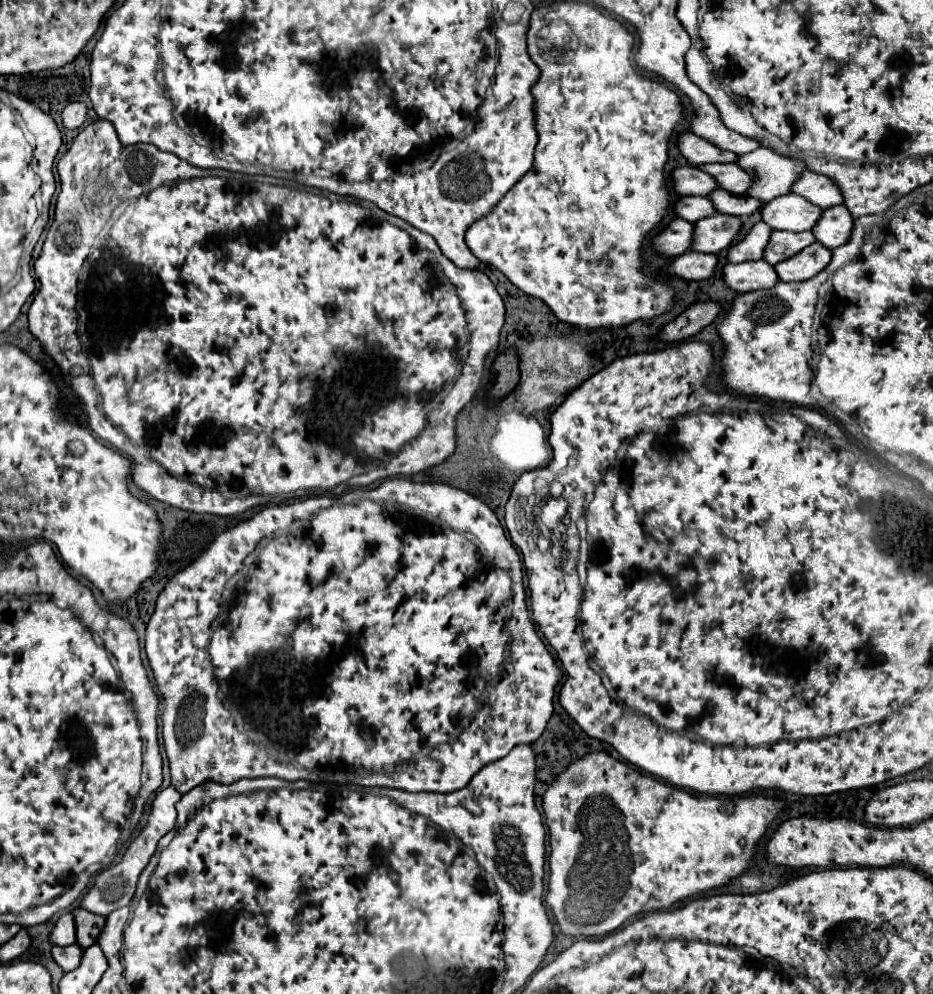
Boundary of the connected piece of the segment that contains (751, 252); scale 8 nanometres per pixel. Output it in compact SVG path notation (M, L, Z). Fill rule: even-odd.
M764 221L756 223L750 233L746 235L746 239L742 239L740 243L736 243L734 247L730 247L728 251L728 259L732 263L742 263L742 261L756 261L764 257L764 249L770 241L770 233L772 227L764 225Z

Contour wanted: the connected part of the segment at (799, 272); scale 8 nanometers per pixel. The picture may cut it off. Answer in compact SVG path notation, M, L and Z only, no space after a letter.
M814 243L808 249L800 251L796 257L790 257L788 261L774 265L774 269L782 281L804 281L824 271L830 259L832 251L820 243Z

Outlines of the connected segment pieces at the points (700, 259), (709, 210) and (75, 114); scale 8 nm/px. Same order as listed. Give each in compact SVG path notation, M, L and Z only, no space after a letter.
M688 251L684 255L678 255L670 267L668 273L678 275L682 279L692 279L692 281L700 281L700 279L708 279L714 275L714 269L718 265L718 257L716 255L706 255L706 253L698 253L698 251Z
M682 197L676 203L676 213L686 221L696 223L704 217L712 217L716 213L716 207L708 197Z
M68 103L62 111L62 121L66 129L78 129L86 121L86 105L84 103Z

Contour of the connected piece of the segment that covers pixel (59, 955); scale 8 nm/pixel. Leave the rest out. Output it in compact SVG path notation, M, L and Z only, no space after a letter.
M68 945L68 947L54 947L52 957L64 971L74 971L82 963L84 949L80 945Z

